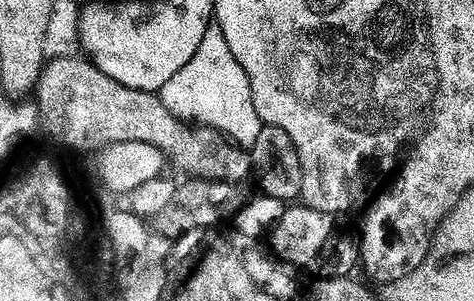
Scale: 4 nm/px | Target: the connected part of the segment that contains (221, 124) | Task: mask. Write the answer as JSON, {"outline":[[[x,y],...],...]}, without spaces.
{"outline":[[[215,21],[210,23],[195,57],[167,81],[159,98],[164,107],[182,122],[220,131],[227,139],[245,149],[253,146],[263,126],[253,107],[247,75],[229,51],[223,31]]]}

